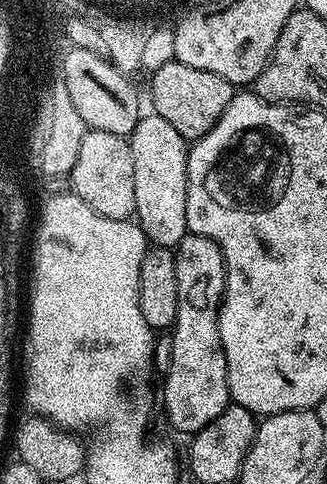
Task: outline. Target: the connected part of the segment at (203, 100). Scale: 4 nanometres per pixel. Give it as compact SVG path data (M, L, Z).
M172 58L166 60L166 64L161 64L154 70L153 81L149 84L149 92L153 95L152 111L167 118L167 122L171 122L175 130L179 130L179 134L186 142L198 140L200 136L207 134L207 130L211 130L211 126L215 126L215 122L219 122L223 110L227 110L235 94L234 85L229 84L227 78L219 78L219 74L211 74L211 70L195 70L195 66L183 66L183 62L178 60Z

